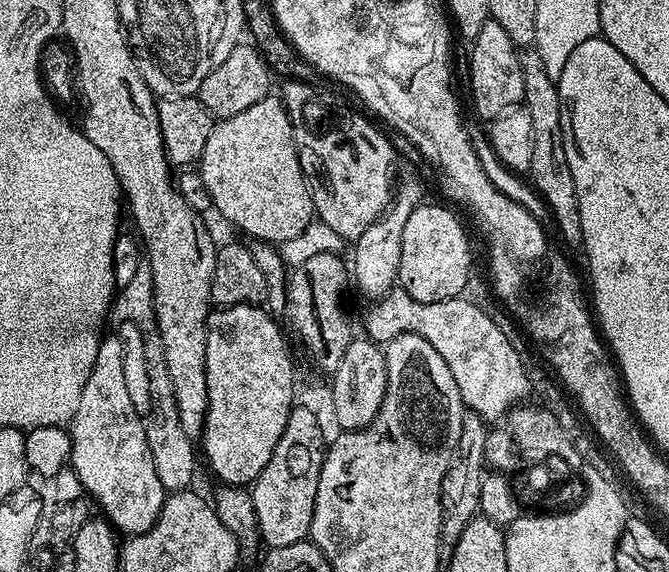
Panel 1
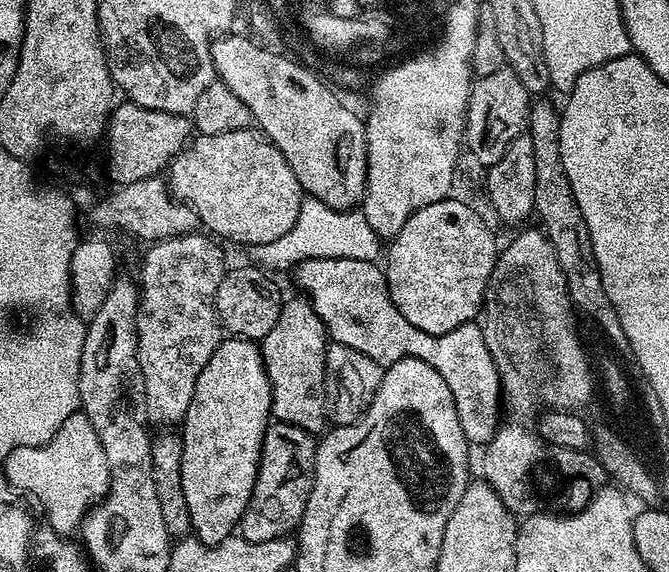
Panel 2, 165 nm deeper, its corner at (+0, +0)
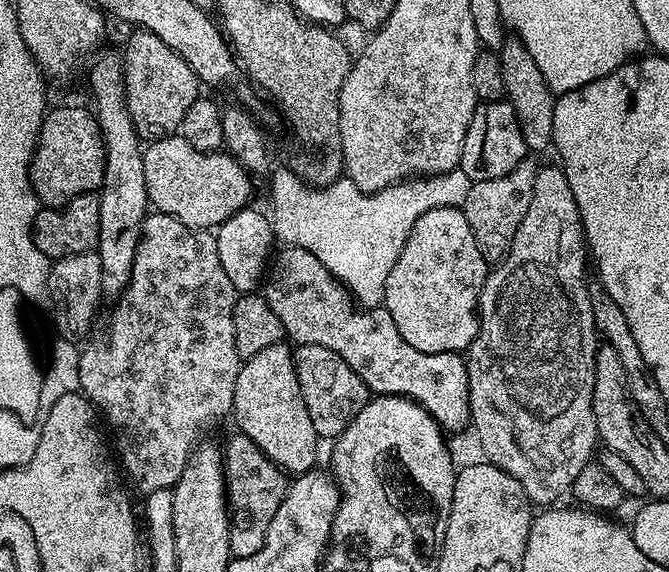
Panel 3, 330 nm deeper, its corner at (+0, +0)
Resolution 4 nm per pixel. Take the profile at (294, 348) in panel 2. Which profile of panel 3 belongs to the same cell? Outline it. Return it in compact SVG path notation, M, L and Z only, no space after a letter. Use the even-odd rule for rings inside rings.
M287 343L266 346L266 350L258 350L258 354L241 363L238 382L234 382L231 415L236 416L238 431L249 436L258 450L262 450L262 454L283 468L285 473L310 472L317 467L318 437L298 386L296 358Z

